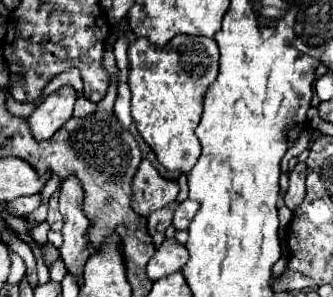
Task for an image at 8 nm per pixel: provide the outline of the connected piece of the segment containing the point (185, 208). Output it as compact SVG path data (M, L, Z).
M185 200L185 202L181 202L179 208L175 210L173 226L175 226L177 230L187 230L197 210L199 210L199 202L193 202L193 200Z

